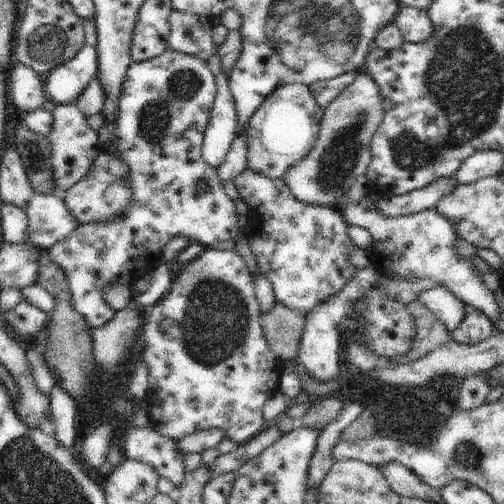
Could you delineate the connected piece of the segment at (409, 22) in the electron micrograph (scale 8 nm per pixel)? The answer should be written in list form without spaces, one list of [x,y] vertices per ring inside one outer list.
[[[403,7],[396,17],[398,25],[405,42],[423,43],[434,34],[434,27],[425,10],[416,7]]]

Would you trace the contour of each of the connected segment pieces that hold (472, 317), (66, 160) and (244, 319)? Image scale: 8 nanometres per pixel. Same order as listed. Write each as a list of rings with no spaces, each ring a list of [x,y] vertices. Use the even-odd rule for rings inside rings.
[[[467,305],[466,318],[451,334],[453,339],[464,345],[476,345],[486,340],[495,331],[494,325],[485,314]]]
[[[55,105],[51,111],[54,116],[52,130],[47,136],[52,151],[52,168],[54,168],[54,194],[64,196],[77,182],[80,182],[88,172],[98,155],[103,154],[98,140],[98,131],[88,126],[87,116],[75,105]]]
[[[207,247],[202,255],[192,259],[187,266],[184,266],[180,274],[173,280],[172,290],[167,294],[167,297],[154,305],[148,322],[143,323],[143,328],[140,332],[140,356],[148,367],[148,388],[144,399],[149,406],[147,412],[151,419],[151,425],[162,436],[177,441],[204,429],[220,429],[228,434],[227,438],[230,438],[230,440],[238,442],[238,444],[244,444],[248,442],[250,438],[254,438],[258,432],[266,428],[267,423],[263,419],[262,407],[278,391],[281,361],[270,350],[265,336],[263,335],[263,327],[260,322],[262,314],[255,295],[253,277],[254,274],[249,270],[248,266],[244,264],[242,257],[235,249],[216,249]]]

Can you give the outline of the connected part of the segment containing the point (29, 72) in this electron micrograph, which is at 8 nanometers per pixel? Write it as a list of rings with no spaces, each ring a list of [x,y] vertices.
[[[16,62],[10,72],[10,94],[12,102],[26,114],[43,109],[47,100],[38,72],[21,62]]]

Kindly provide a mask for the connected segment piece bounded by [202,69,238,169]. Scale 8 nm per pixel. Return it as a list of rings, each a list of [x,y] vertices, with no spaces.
[[[222,69],[220,74],[215,76],[217,93],[204,133],[204,144],[202,144],[202,158],[206,160],[208,166],[216,169],[224,162],[238,134],[236,102],[232,96],[228,78],[228,74],[222,72]]]

